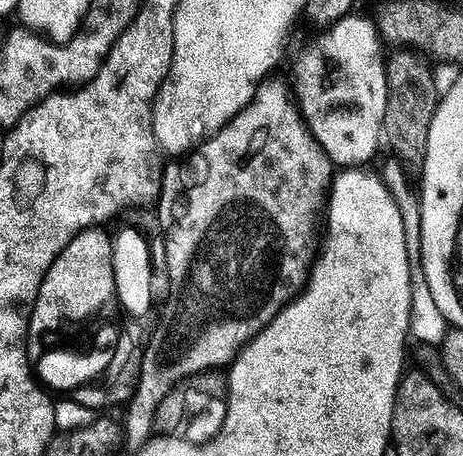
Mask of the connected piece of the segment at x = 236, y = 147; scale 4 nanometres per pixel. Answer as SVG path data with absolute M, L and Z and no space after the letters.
M267 77L259 83L254 95L250 98L250 104L240 113L236 113L226 124L208 139L202 140L181 161L170 161L162 169L162 191L158 194L156 207L159 212L170 211L170 223L164 227L164 246L167 255L167 273L170 278L169 298L164 303L166 312L158 323L158 328L150 335L146 346L142 349L142 364L140 365L140 377L134 390L134 396L125 404L126 423L124 419L124 431L127 436L142 435L146 437L154 431L154 414L156 405L164 399L171 388L177 386L182 379L193 376L196 372L208 372L225 368L234 362L234 358L241 353L242 348L250 340L255 339L264 328L273 321L276 313L280 313L291 298L306 286L310 277L310 269L316 258L316 248L320 243L320 212L328 203L328 188L335 174L335 164L324 153L324 149L314 140L314 135L306 128L306 122L302 119L302 113L298 110L298 104L291 88L285 87L275 77Z

